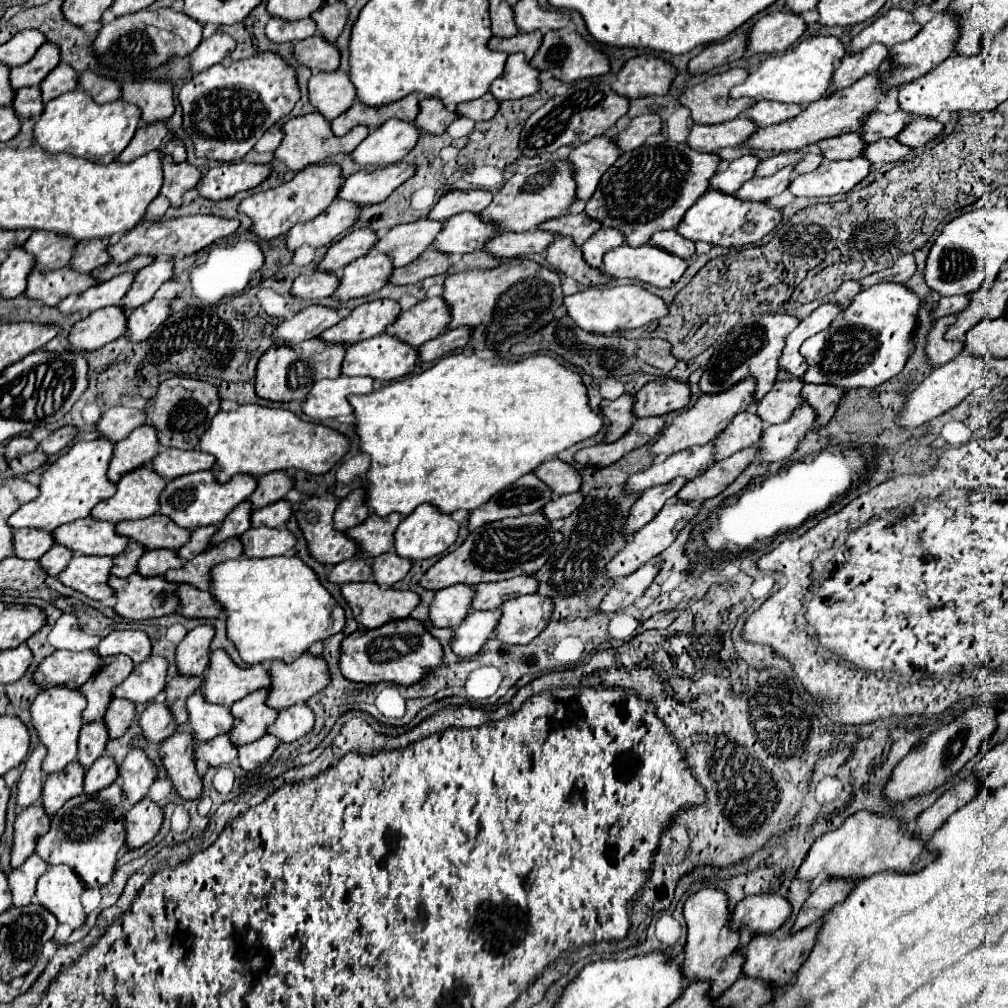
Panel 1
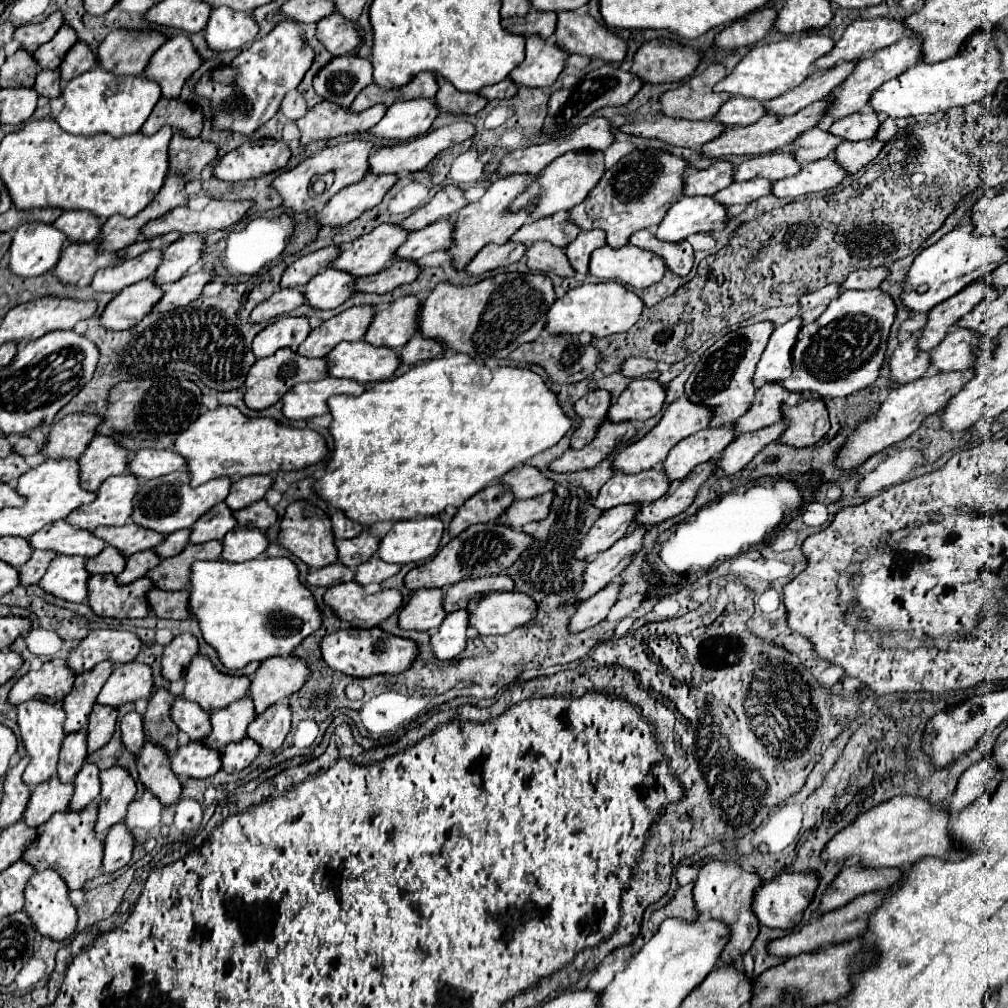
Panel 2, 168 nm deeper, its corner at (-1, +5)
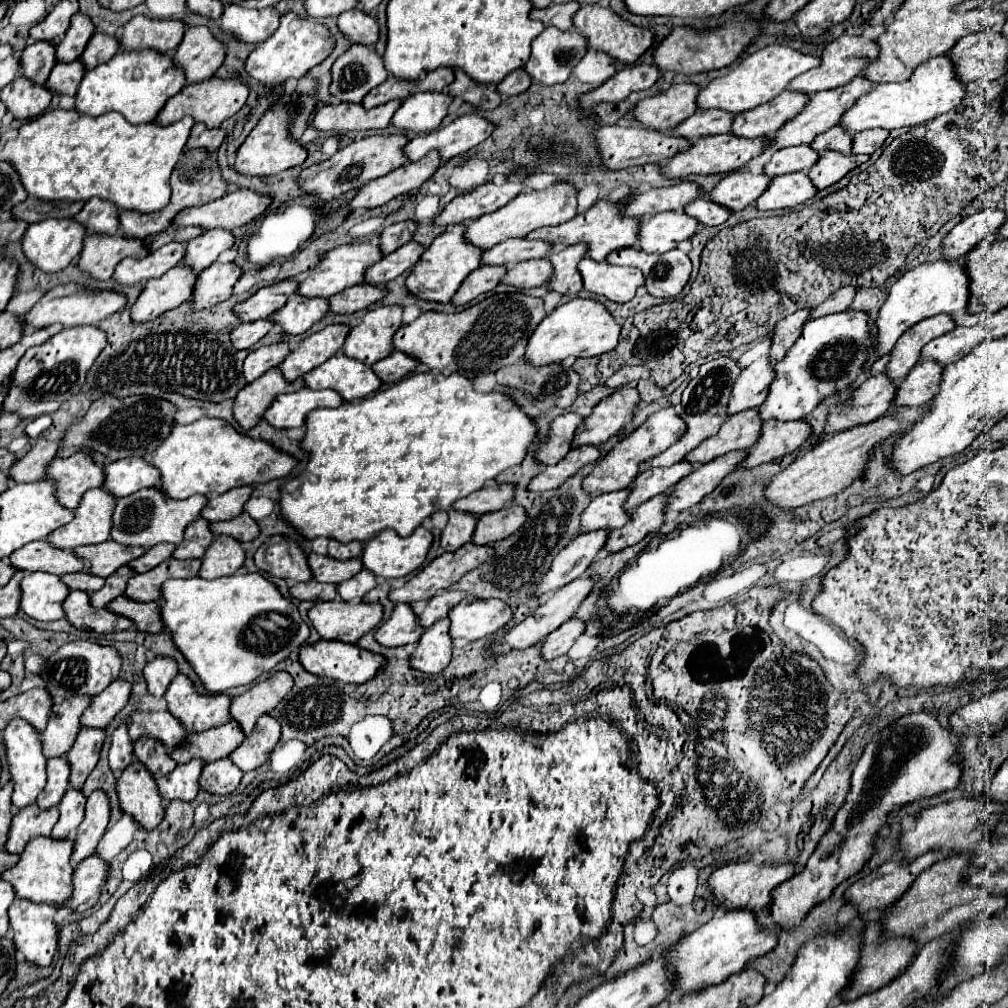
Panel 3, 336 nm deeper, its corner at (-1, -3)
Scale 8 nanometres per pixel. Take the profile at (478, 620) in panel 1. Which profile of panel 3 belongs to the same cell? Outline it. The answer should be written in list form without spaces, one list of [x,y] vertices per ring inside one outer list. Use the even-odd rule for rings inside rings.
[[[449,618],[435,622],[421,636],[415,652],[411,652],[411,666],[425,674],[439,674],[451,662],[453,640],[449,634]]]

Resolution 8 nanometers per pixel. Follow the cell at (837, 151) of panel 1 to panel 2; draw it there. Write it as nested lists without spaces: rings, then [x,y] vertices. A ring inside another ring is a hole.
[[[811,128],[795,138],[793,144],[797,144],[797,150],[793,150],[793,156],[799,164],[815,162],[833,154],[833,146],[837,146],[837,142],[841,142],[841,138],[827,134],[827,130]]]

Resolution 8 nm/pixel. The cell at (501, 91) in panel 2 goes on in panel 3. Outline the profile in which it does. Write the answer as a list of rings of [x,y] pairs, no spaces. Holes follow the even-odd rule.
[[[521,68],[521,70],[515,70],[513,74],[509,74],[509,78],[505,78],[505,82],[499,82],[497,90],[501,90],[503,98],[509,98],[509,96],[523,94],[529,86],[531,86],[531,80]]]

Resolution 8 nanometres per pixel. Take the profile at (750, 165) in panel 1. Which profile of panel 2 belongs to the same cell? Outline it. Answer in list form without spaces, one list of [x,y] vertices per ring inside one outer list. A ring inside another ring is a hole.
[[[717,160],[707,170],[691,172],[685,178],[685,196],[713,196],[715,192],[727,188],[733,180],[733,166],[729,162]]]

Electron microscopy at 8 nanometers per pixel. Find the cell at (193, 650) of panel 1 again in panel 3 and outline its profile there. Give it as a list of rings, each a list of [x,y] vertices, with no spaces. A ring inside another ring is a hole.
[[[157,656],[153,662],[149,662],[143,668],[143,676],[147,680],[149,694],[153,694],[157,698],[165,696],[165,690],[169,688],[169,682],[177,674],[179,674],[179,666],[171,658],[165,658],[165,656]]]

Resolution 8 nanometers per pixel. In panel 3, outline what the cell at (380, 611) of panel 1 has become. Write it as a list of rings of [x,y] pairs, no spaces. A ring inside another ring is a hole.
[[[321,600],[309,610],[309,620],[321,638],[355,644],[361,636],[381,624],[383,606],[367,602],[349,604],[345,600]]]

